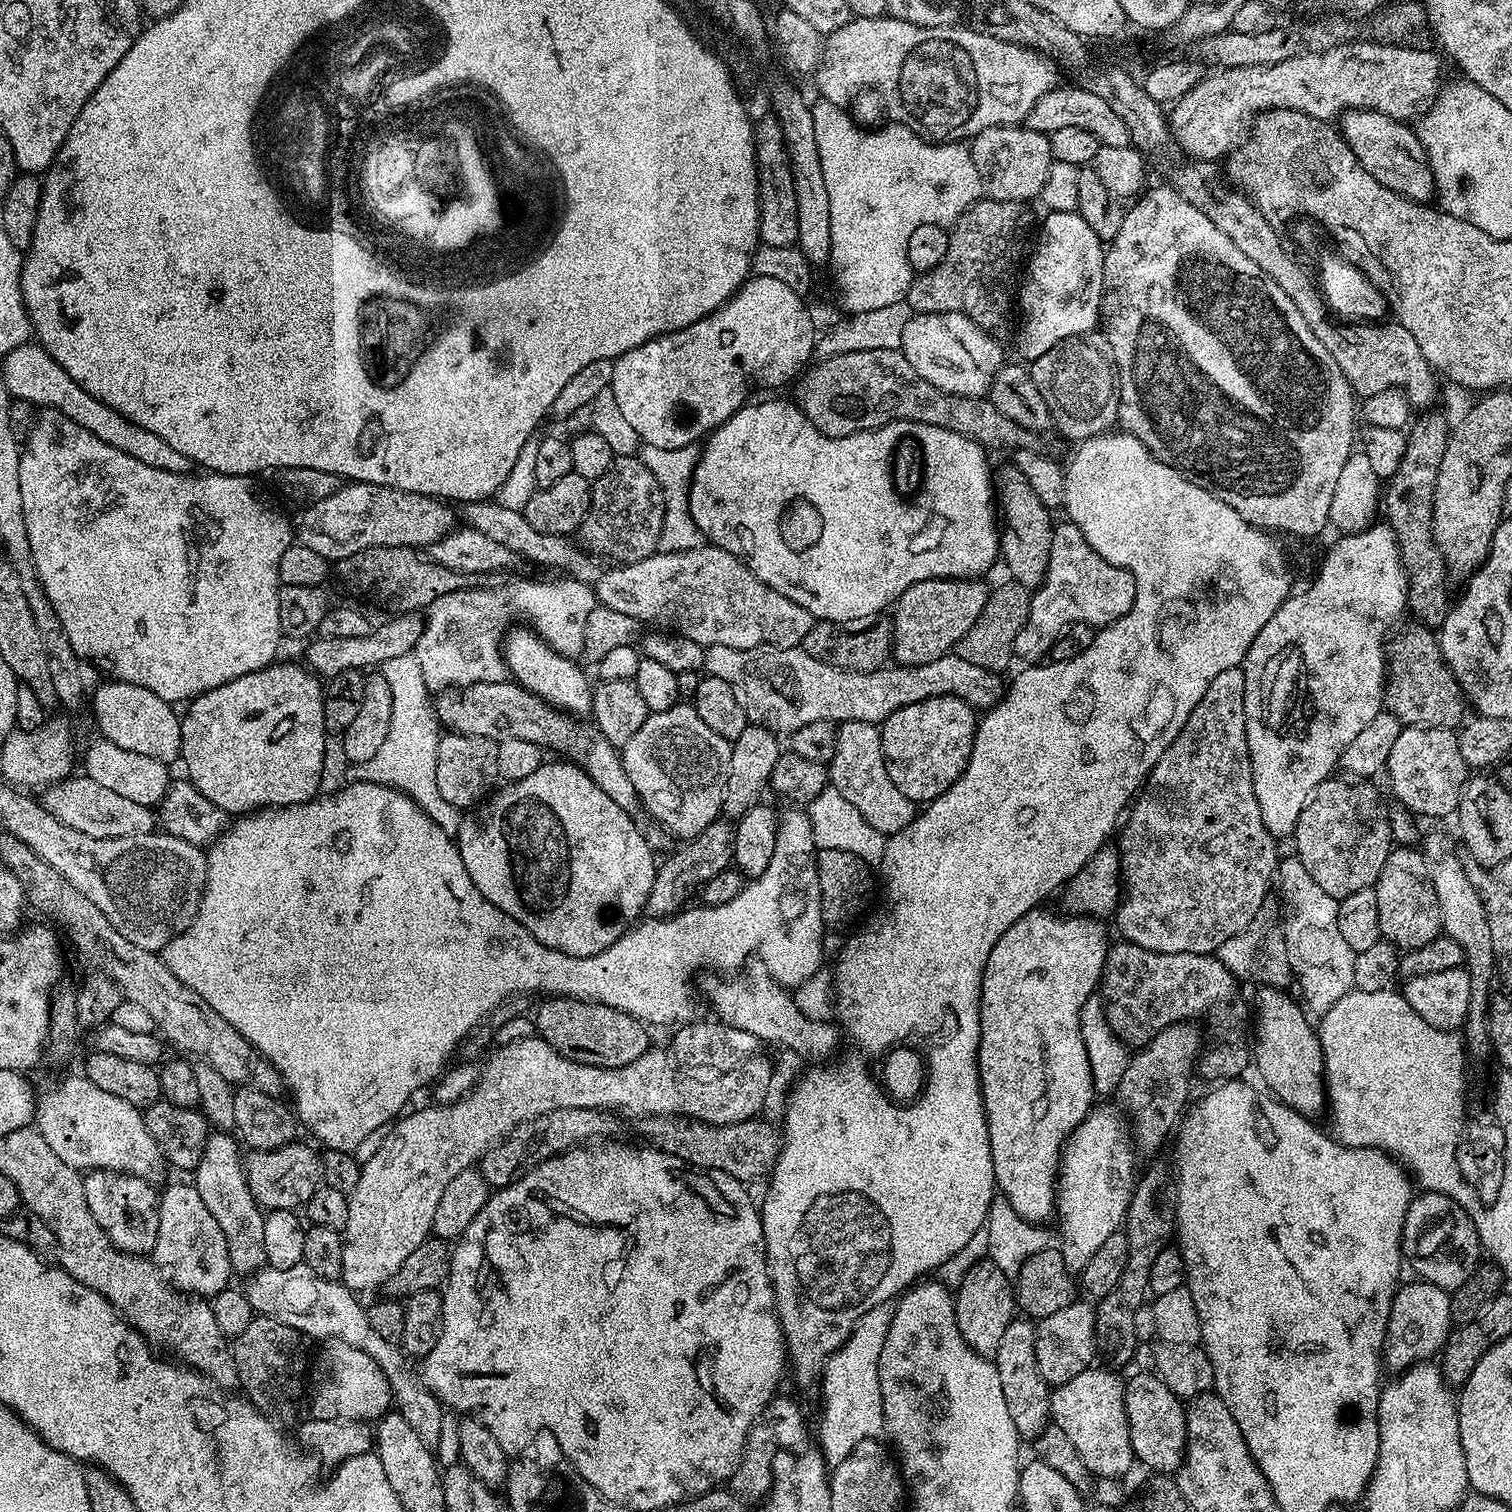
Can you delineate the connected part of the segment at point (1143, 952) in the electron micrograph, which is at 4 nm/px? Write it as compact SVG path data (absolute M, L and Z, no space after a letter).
M1116 942L1109 947L1104 963L1102 992L1103 1009L1108 1017L1110 1030L1125 1045L1139 1050L1149 1044L1162 1030L1175 1024L1199 1021L1199 1016L1208 1016L1208 1032L1212 1041L1207 1041L1198 1061L1198 1076L1211 1082L1223 1082L1243 1077L1250 1068L1250 1012L1244 1009L1240 996L1236 993L1237 977L1212 954L1162 954L1134 946L1127 942Z

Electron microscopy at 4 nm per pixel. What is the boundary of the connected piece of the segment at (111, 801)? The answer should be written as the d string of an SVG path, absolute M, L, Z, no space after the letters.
M73 774L43 789L42 803L44 809L58 818L58 822L79 830L81 834L90 834L90 838L126 838L154 832L158 828L157 813L149 805L125 798L94 782L87 774Z

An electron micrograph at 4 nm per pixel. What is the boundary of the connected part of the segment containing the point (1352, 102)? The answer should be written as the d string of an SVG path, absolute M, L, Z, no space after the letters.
M1345 42L1325 52L1303 52L1301 56L1286 58L1286 62L1209 71L1181 100L1171 105L1166 116L1171 139L1174 144L1176 140L1185 157L1219 161L1249 135L1256 117L1271 108L1298 110L1325 122L1335 121L1350 108L1369 108L1405 122L1415 121L1427 112L1442 87L1440 60L1434 53L1424 48L1399 48L1401 45L1396 42L1352 43Z

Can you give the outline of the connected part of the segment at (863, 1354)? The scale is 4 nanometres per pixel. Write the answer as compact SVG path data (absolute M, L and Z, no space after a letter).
M888 1302L866 1310L866 1314L862 1314L862 1318L857 1322L847 1342L833 1356L828 1357L828 1361L824 1364L823 1373L818 1380L820 1396L824 1399L820 1404L820 1445L818 1448L829 1465L835 1466L844 1458L849 1457L854 1446L858 1446L858 1442L874 1440L885 1435L884 1407L878 1382L878 1362L882 1354L882 1346L890 1330L893 1311L893 1305Z

